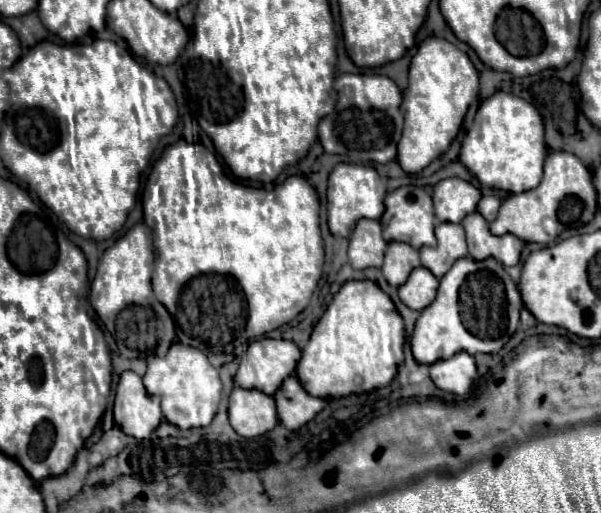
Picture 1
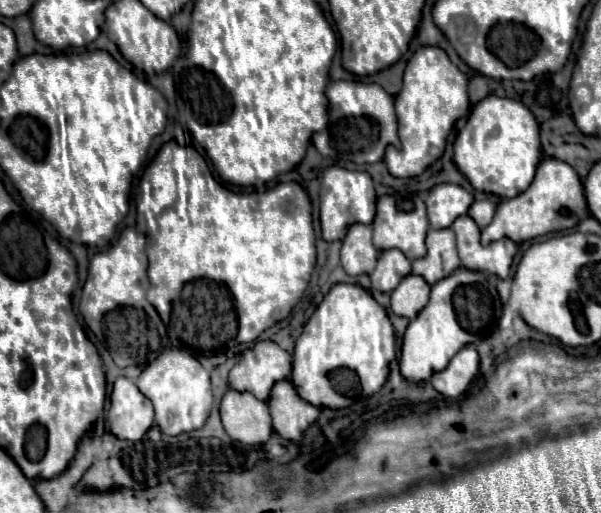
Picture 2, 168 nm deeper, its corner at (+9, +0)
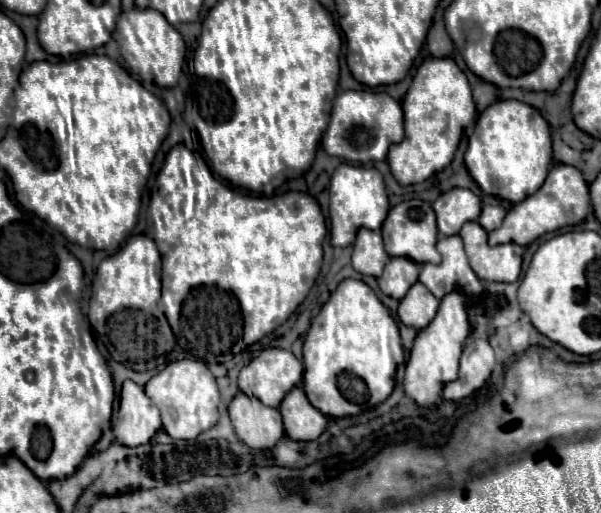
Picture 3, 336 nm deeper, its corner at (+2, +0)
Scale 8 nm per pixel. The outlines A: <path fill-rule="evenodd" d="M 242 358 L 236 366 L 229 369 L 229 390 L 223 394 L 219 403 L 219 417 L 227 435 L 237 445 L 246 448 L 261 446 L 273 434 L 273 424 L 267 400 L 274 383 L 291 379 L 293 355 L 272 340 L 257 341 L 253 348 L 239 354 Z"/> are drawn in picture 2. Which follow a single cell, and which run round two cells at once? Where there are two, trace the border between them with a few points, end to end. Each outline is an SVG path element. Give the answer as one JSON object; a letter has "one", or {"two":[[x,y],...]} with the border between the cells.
{"A":{"two":[[229,388],[232,387],[237,391],[249,391],[255,397],[266,402]]}}

